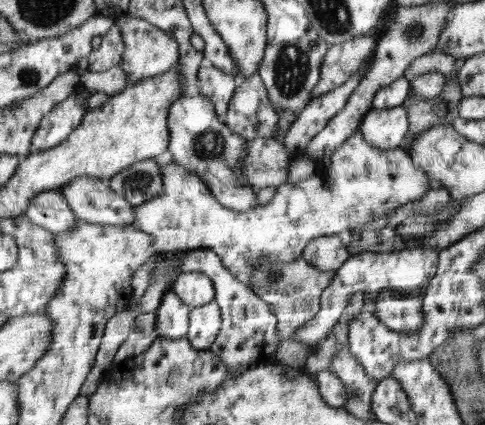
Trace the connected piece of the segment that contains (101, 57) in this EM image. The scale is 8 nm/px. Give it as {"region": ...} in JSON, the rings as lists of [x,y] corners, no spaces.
{"region":[[[114,23],[102,36],[98,49],[89,53],[88,67],[91,72],[96,70],[107,72],[111,67],[119,65],[124,53],[124,42],[121,29]]]}

